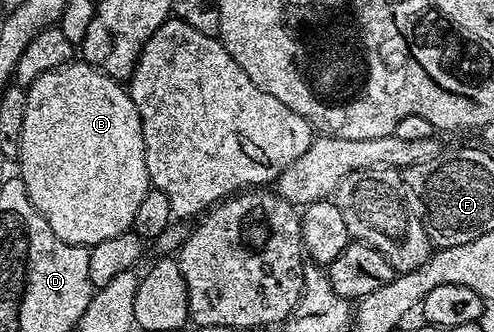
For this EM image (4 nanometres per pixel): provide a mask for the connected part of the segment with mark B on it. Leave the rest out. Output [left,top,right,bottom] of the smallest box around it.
[17,62,152,246]

